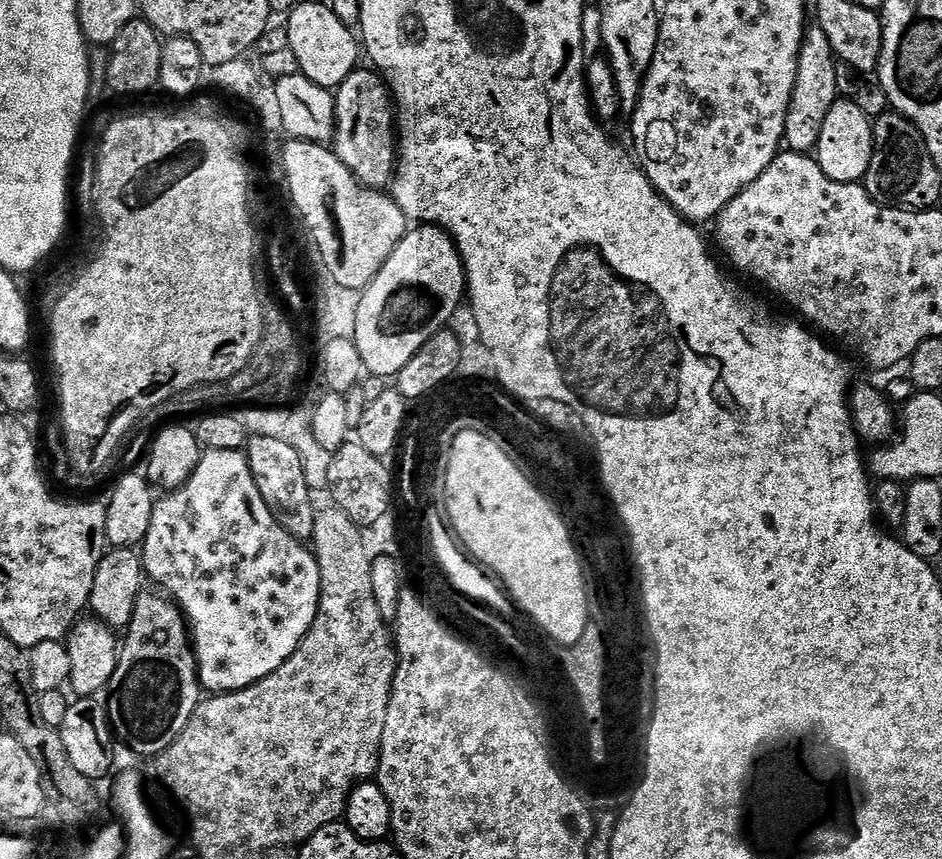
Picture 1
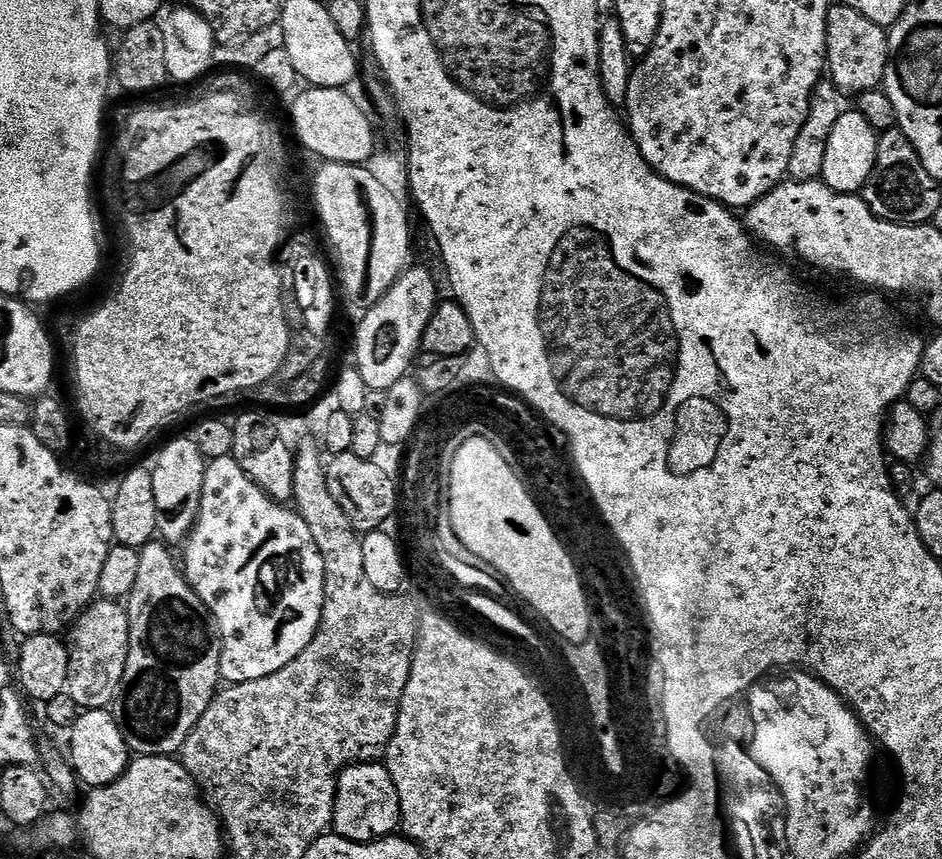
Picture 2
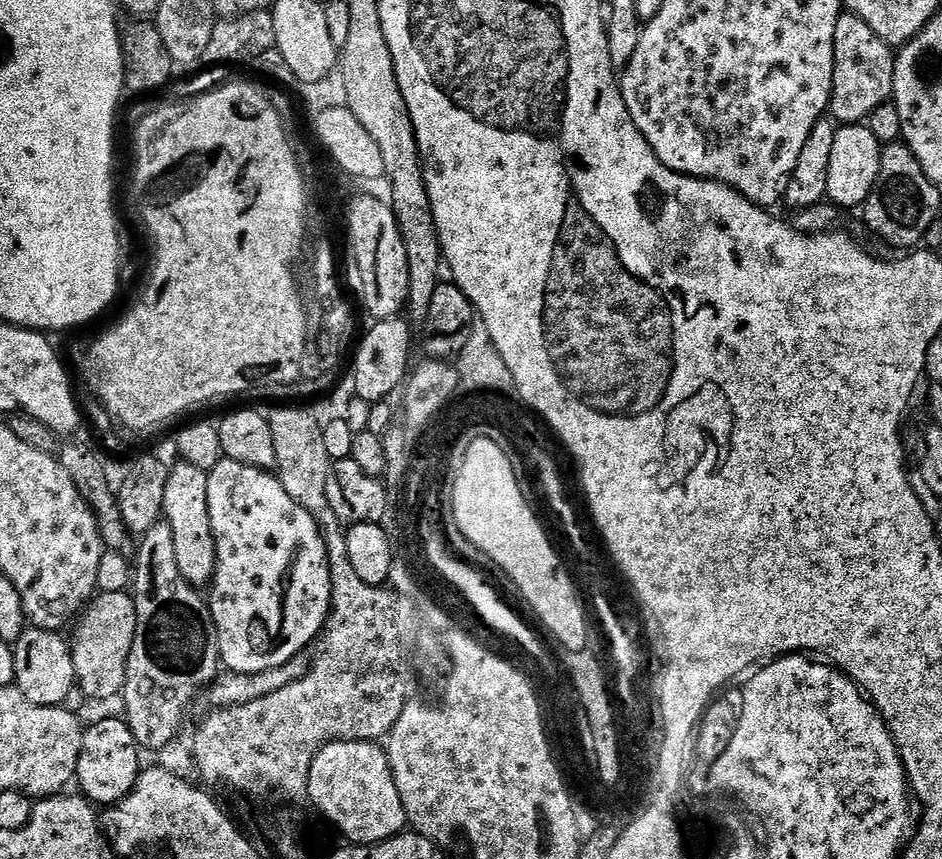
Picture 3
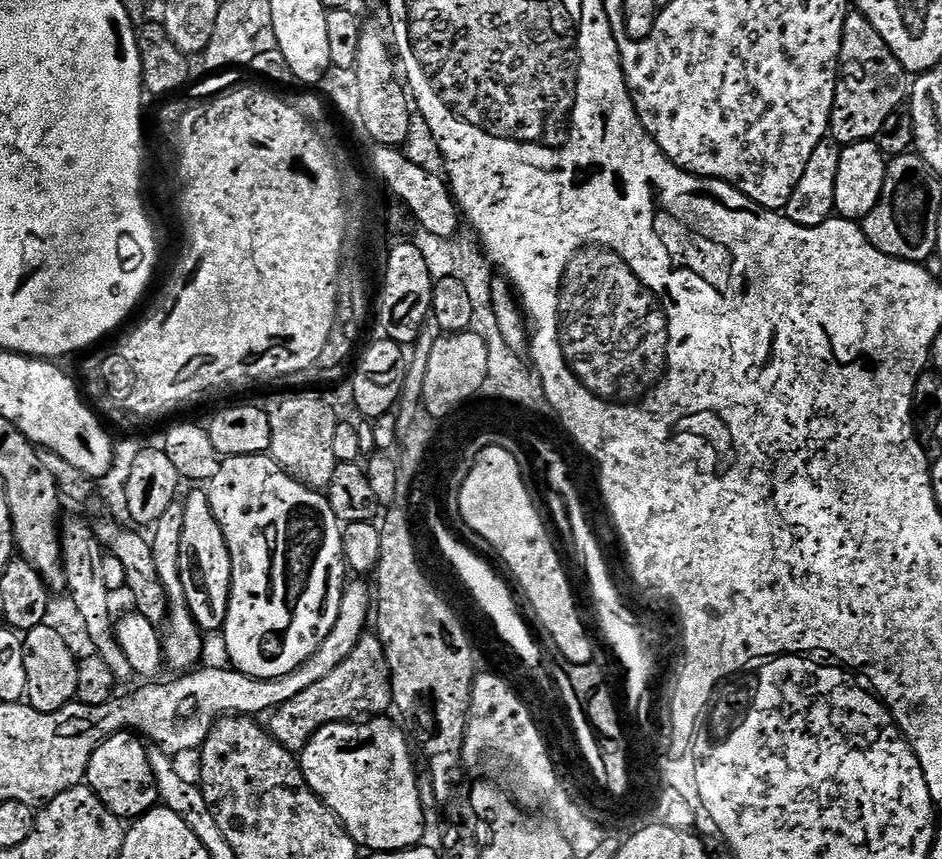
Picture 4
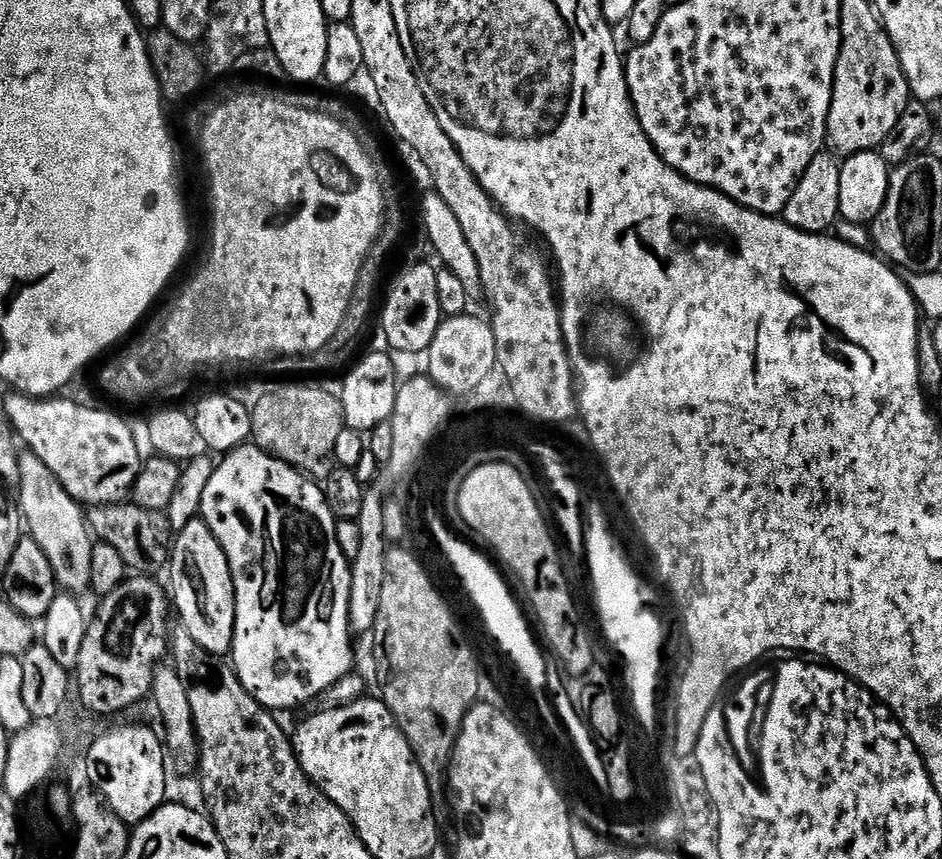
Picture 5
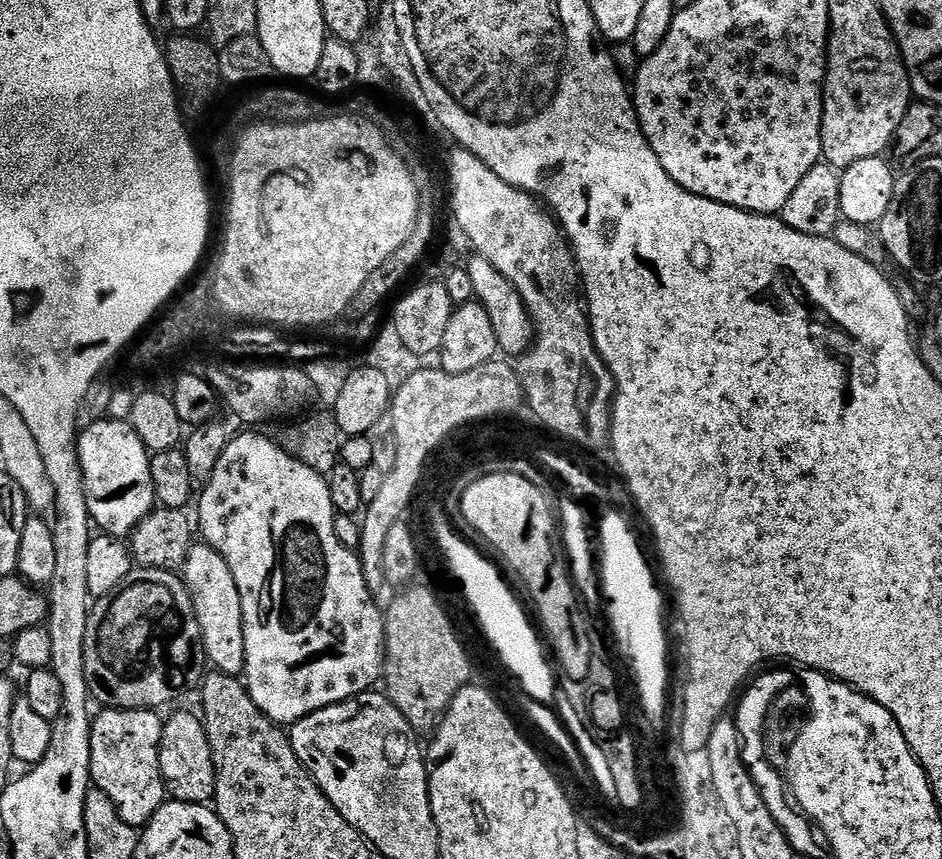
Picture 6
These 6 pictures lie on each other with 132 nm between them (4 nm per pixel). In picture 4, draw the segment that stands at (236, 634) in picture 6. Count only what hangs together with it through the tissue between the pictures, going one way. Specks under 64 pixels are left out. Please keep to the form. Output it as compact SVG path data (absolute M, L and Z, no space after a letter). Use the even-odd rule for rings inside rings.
M207 491L192 492L182 500L182 546L180 547L180 581L194 622L205 634L219 633L226 622L228 599L232 585L232 563L226 538L210 510Z

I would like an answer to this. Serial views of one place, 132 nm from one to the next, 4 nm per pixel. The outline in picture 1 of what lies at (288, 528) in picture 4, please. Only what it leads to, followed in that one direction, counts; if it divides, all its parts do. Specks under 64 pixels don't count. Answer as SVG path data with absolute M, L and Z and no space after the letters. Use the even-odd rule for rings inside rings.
M219 446L207 449L201 455L200 465L194 470L188 483L169 491L165 496L168 497L164 501L161 499L152 512L148 537L145 538L142 545L142 559L147 579L149 581L157 580L158 583L168 587L167 595L179 604L180 611L184 613L190 625L190 636L192 647L196 653L201 689L212 694L223 694L249 688L250 685L257 684L262 678L274 674L274 670L278 670L290 659L316 620L320 609L320 567L316 564L315 555L276 521L272 507L265 502L258 490L258 482L250 470L248 457L243 451Z

